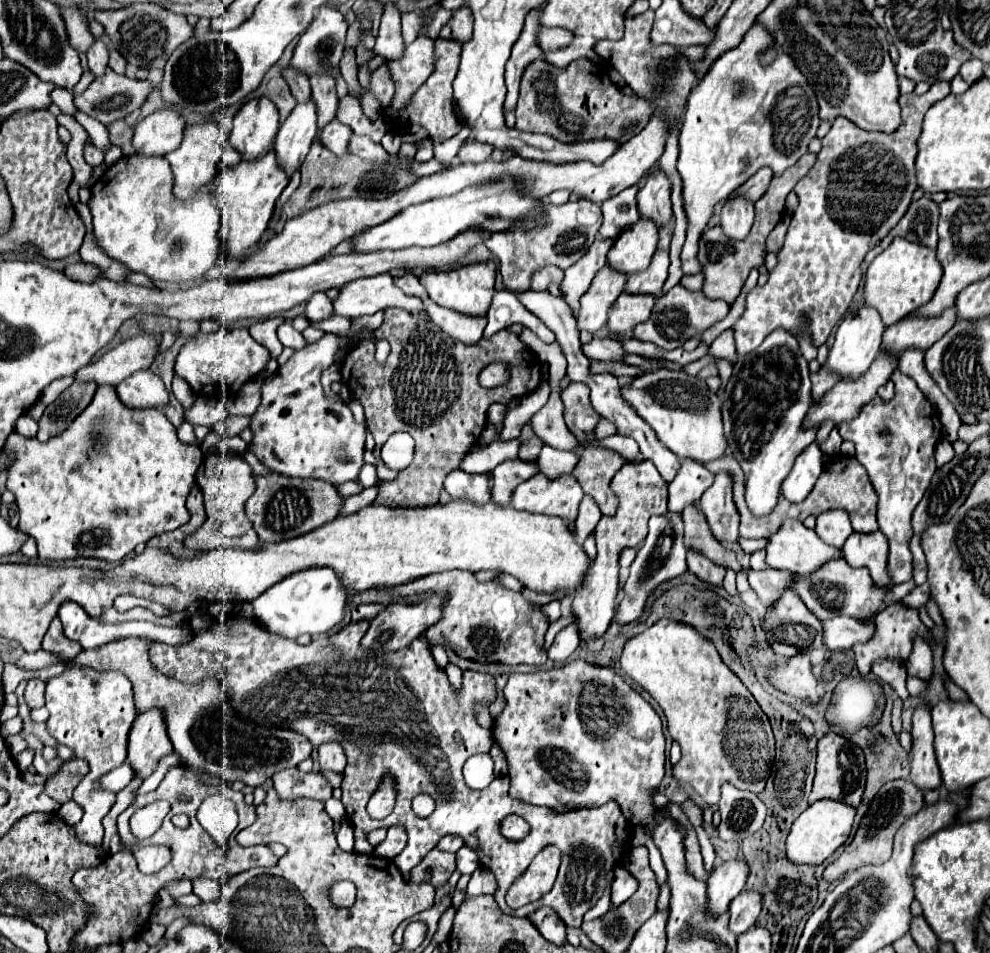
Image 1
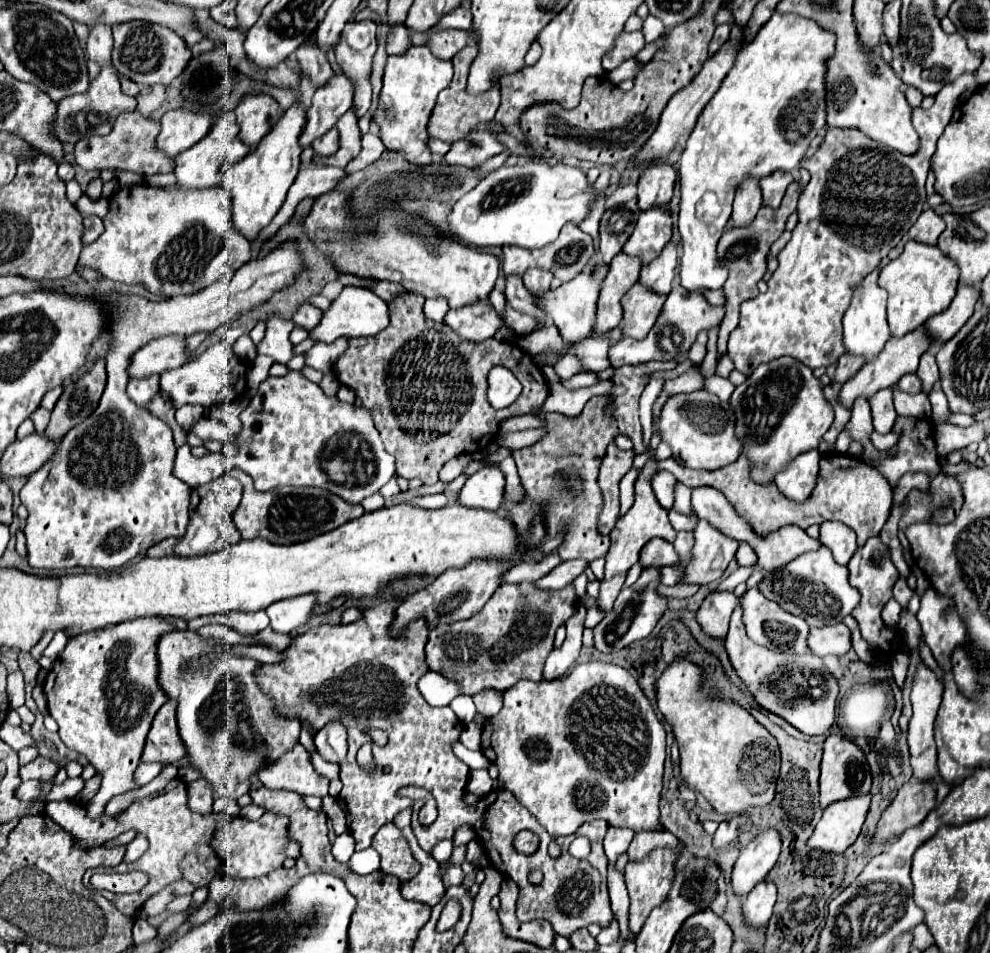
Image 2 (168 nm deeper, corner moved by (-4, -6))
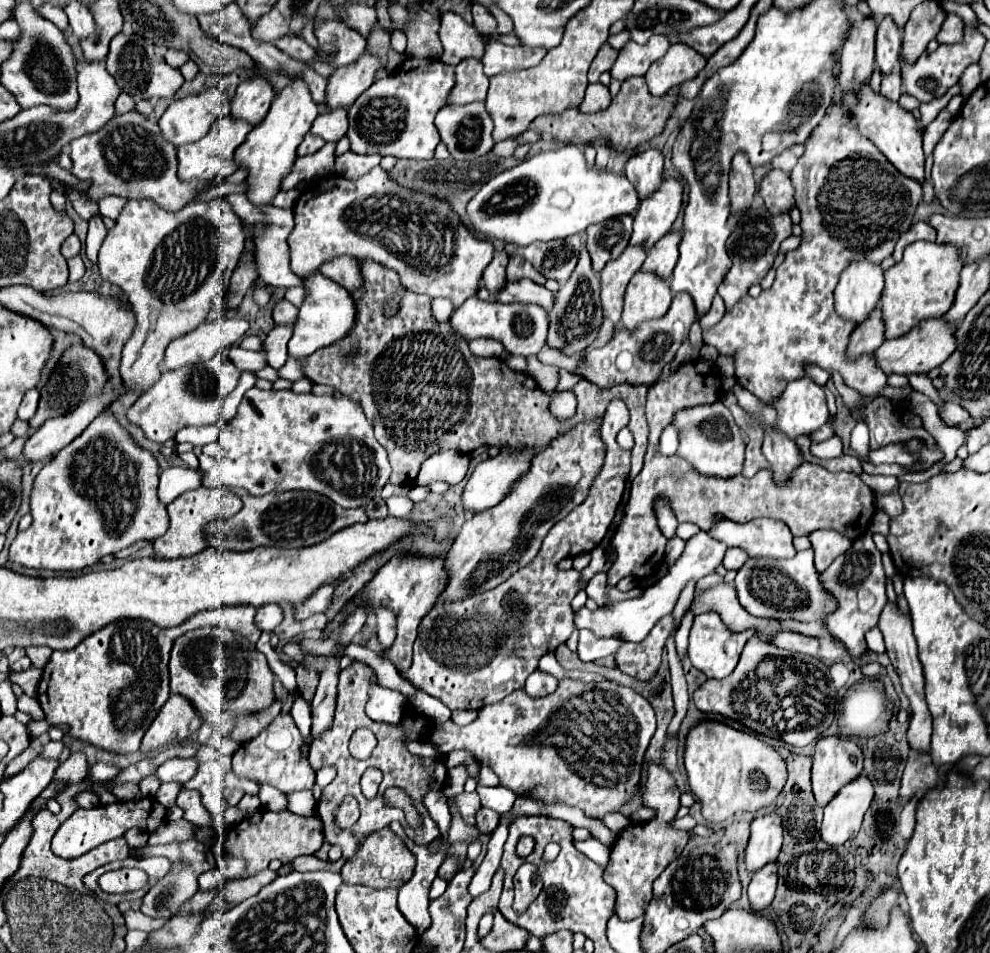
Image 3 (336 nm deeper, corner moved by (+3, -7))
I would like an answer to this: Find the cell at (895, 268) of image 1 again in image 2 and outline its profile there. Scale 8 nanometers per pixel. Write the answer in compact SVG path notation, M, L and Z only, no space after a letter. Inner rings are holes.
M907 242L899 258L891 260L879 274L879 286L887 290L887 320L891 336L905 336L925 322L925 318L945 310L957 292L957 266L941 254L937 246Z

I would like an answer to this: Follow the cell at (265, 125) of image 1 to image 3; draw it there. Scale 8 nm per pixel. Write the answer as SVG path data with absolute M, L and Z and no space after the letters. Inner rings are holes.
M262 77L242 81L232 99L232 117L258 125L266 117L274 95L274 87Z

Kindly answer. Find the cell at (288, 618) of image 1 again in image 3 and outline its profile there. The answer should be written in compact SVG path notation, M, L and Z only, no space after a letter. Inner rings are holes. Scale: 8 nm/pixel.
M266 603L256 609L254 623L260 631L272 631L282 621L282 609L274 603Z

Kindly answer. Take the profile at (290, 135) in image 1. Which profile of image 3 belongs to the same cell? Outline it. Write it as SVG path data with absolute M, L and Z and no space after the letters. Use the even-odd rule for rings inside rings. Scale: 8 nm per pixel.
M364 51L356 61L334 69L334 73L328 79L328 107L336 109L336 107L350 107L374 81L376 81L376 73L382 69L384 65L380 63L380 59L376 55L372 55L370 51Z

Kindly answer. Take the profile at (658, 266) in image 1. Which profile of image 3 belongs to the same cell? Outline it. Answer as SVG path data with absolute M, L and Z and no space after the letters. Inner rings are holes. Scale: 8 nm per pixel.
M680 231L666 233L658 243L654 243L652 249L648 249L648 257L642 265L642 271L656 273L664 279L670 279L672 269L678 261L678 243L680 243Z

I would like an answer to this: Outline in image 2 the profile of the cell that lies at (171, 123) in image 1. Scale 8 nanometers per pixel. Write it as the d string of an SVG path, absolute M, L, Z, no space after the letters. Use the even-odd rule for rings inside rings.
M169 110L161 118L161 132L155 140L155 146L169 158L175 158L177 154L197 144L209 132L211 124L213 118L209 114L197 114L191 110Z

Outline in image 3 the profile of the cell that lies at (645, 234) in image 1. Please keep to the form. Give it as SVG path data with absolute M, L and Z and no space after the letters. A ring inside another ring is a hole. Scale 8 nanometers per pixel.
M668 177L654 193L642 199L642 207L638 209L638 215L634 215L634 233L630 237L632 245L644 245L650 249L672 229L682 207L682 191L682 181Z

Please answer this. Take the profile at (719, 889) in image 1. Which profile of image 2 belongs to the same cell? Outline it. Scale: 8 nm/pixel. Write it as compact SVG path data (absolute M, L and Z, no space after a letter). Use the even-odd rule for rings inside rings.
M775 830L761 832L741 854L733 866L731 886L737 898L747 896L771 870L781 852L781 838Z

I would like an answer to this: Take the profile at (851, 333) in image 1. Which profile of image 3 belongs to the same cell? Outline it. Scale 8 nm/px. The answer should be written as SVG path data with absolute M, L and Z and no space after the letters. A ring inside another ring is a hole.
M854 259L840 275L834 291L836 311L842 319L862 323L876 307L884 289L882 267L872 261Z

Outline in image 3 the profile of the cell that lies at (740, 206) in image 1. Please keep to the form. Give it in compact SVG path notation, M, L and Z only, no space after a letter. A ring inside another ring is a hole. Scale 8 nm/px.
M738 151L732 159L730 169L730 201L732 201L732 213L744 211L750 207L756 193L756 181L754 181L754 169L746 157L744 151Z

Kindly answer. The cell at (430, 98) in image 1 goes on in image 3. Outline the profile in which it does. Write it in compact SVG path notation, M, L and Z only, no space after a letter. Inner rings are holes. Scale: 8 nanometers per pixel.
M464 59L456 67L456 87L450 93L450 105L484 101L488 91L488 77L478 59Z

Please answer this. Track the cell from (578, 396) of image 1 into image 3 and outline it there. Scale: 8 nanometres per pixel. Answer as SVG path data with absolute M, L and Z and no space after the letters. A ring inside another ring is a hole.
M360 259L360 273L364 285L350 293L356 305L356 321L352 331L342 337L338 343L318 349L314 355L306 357L302 363L302 373L310 383L318 385L330 385L338 393L354 399L364 409L370 425L374 427L374 435L378 443L388 451L388 461L392 465L392 477L390 483L414 483L416 475L420 471L420 465L430 455L444 451L444 449L456 449L462 453L470 453L482 445L496 445L501 449L522 450L531 447L537 455L542 449L546 449L546 443L550 439L556 439L566 431L566 427L574 427L574 423L580 423L582 419L594 419L594 415L604 415L608 403L612 399L624 399L624 403L630 407L630 423L628 429L634 435L634 449L632 449L631 469L628 480L632 481L640 472L644 463L646 443L648 443L648 425L644 417L644 403L646 403L646 391L648 387L630 387L630 385L614 385L606 391L598 391L592 383L580 381L574 385L572 393L576 395L576 415L570 419L556 419L550 413L550 395L544 393L534 385L534 379L526 373L512 371L502 359L496 357L476 357L470 353L466 339L462 339L450 323L440 323L432 315L428 295L404 295L402 309L398 315L386 319L382 315L382 301L386 295L400 289L400 279L396 271L390 271L370 259ZM356 349L356 355L350 359L350 351Z

